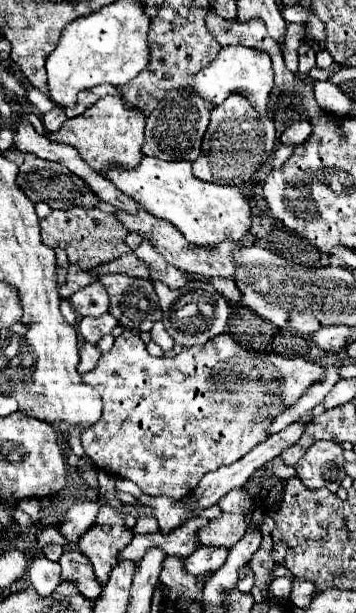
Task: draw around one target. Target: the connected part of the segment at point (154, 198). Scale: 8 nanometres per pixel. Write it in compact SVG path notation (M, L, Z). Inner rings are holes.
M145 156L135 168L109 166L103 176L107 176L123 194L133 198L149 214L175 224L191 244L213 246L223 240L239 242L251 226L251 210L239 188L219 186L195 178L191 174L191 162L165 162Z

